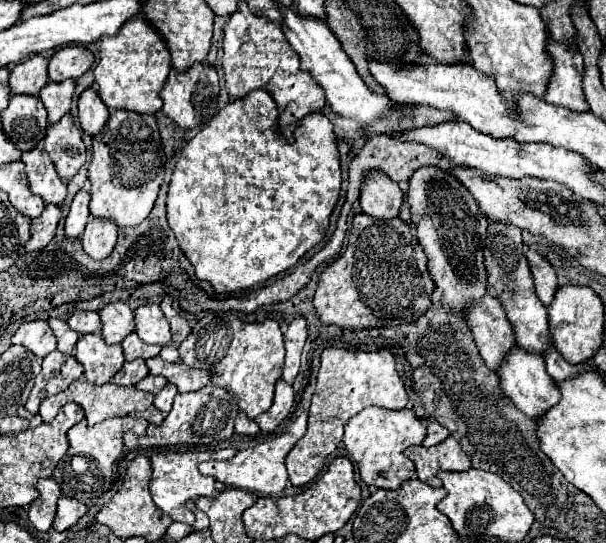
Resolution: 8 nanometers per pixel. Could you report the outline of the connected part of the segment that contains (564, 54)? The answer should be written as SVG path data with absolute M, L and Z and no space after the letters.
M548 37L546 53L550 55L554 69L544 99L552 105L566 105L578 113L588 111L582 93L582 55L578 49L570 43L554 41Z

